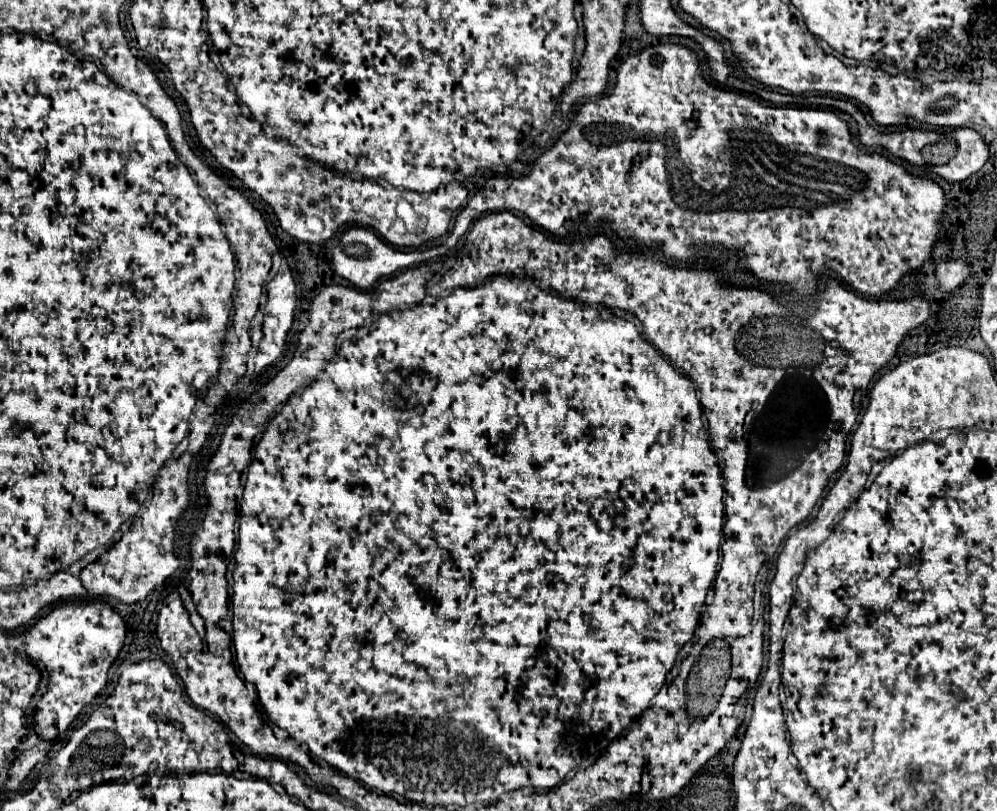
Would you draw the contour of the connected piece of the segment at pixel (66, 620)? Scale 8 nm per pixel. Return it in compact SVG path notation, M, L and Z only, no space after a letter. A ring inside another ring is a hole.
M71 602L59 604L51 614L31 626L23 640L29 644L29 656L37 656L35 664L45 664L49 672L49 696L53 696L53 712L71 724L77 714L105 688L107 670L117 658L125 638L123 618L103 602Z

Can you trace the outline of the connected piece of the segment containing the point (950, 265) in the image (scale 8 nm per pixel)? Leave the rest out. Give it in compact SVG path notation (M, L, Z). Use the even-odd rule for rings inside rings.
M949 260L937 264L937 280L943 292L951 292L971 276L971 268L961 260Z

